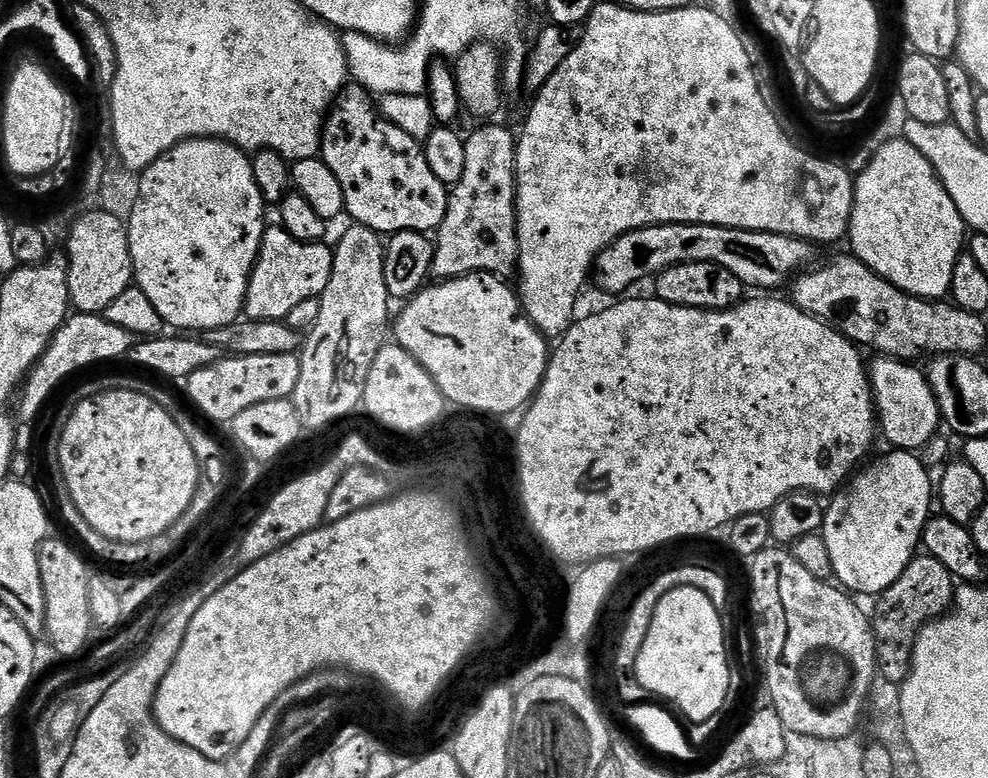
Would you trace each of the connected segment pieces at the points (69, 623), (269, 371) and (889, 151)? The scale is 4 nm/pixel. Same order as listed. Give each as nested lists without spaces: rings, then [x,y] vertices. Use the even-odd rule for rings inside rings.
[[[49,538],[38,550],[38,570],[42,578],[42,590],[46,594],[46,640],[60,656],[76,656],[84,647],[89,647],[94,625],[90,614],[90,586],[93,573],[88,573],[88,564],[64,540]]]
[[[293,354],[225,355],[218,362],[202,366],[202,370],[194,370],[194,374],[188,376],[186,387],[188,396],[192,399],[191,407],[201,417],[204,415],[205,421],[213,420],[216,424],[231,425],[232,420],[242,414],[242,410],[250,410],[250,406],[258,406],[262,402],[270,402],[274,397],[280,398],[285,393],[292,393],[294,386],[298,386],[299,369],[300,361]]]
[[[901,138],[887,142],[874,152],[869,165],[855,177],[852,193],[852,217],[846,237],[847,243],[852,243],[851,255],[911,296],[943,301],[952,290],[954,262],[958,262],[966,248],[966,225],[958,206],[954,206],[954,198],[950,198],[944,183],[936,177],[932,163],[911,140]]]

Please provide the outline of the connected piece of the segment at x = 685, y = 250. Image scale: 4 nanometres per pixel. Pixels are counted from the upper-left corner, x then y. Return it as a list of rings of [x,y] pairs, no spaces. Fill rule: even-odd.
[[[659,224],[628,232],[602,250],[594,265],[594,280],[600,283],[604,292],[624,292],[639,280],[647,276],[655,278],[667,268],[706,262],[730,270],[734,278],[743,282],[745,289],[780,288],[805,271],[813,263],[811,260],[816,252],[817,245],[811,240],[777,232],[747,232],[713,224]]]

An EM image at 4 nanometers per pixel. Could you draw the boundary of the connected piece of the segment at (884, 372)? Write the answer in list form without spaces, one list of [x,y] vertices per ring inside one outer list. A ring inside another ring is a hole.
[[[877,355],[876,361],[870,364],[870,383],[872,385],[872,403],[876,410],[878,421],[878,432],[881,437],[885,436],[889,440],[891,447],[896,450],[906,452],[916,452],[924,450],[934,439],[942,428],[938,402],[932,393],[932,387],[927,375],[923,371],[916,369],[917,365],[912,362],[896,360],[892,356]]]

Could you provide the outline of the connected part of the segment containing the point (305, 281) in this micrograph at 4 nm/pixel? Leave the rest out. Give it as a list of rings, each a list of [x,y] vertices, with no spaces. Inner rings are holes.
[[[265,227],[260,253],[248,280],[243,315],[249,320],[287,321],[294,306],[319,298],[326,290],[326,282],[330,282],[332,273],[333,249],[326,245],[324,242],[298,242],[298,238],[294,238],[284,228]]]

